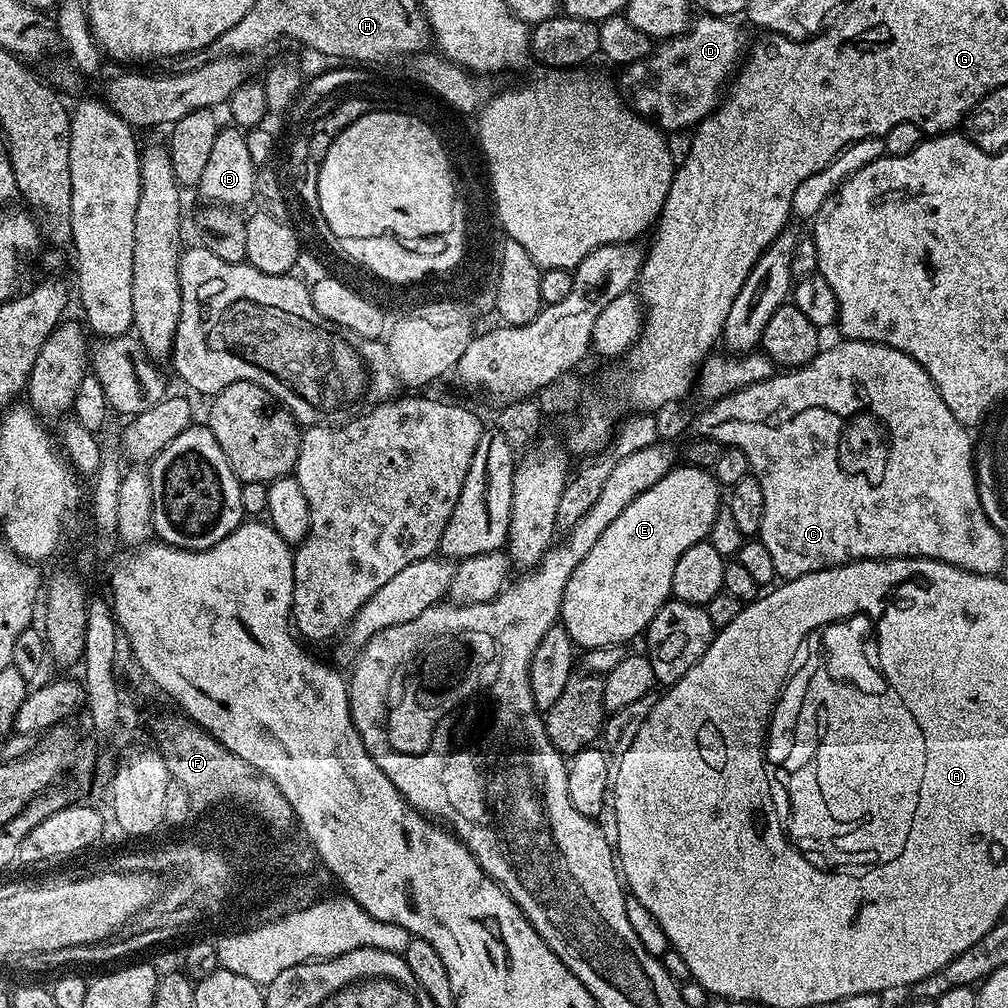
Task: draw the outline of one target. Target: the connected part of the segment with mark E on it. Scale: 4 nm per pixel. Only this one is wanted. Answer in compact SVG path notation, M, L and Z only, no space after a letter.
M693 466L673 467L654 486L650 486L634 502L630 502L602 530L598 542L578 562L574 574L570 574L570 582L566 582L566 590L560 603L559 623L566 629L573 645L577 649L601 648L611 644L627 645L636 635L647 629L648 623L663 604L668 603L672 596L672 579L674 566L678 566L678 558L690 550L690 546L707 541L716 515L722 511L721 485L711 471Z

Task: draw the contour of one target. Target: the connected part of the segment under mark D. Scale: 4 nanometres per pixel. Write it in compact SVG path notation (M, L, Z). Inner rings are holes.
M708 14L697 15L691 28L681 36L657 43L646 59L629 64L621 71L624 73L620 76L619 87L622 92L624 87L627 103L639 115L655 121L661 129L691 129L699 124L717 107L722 89L741 59L740 32L732 25L735 23L715 14L704 15Z

